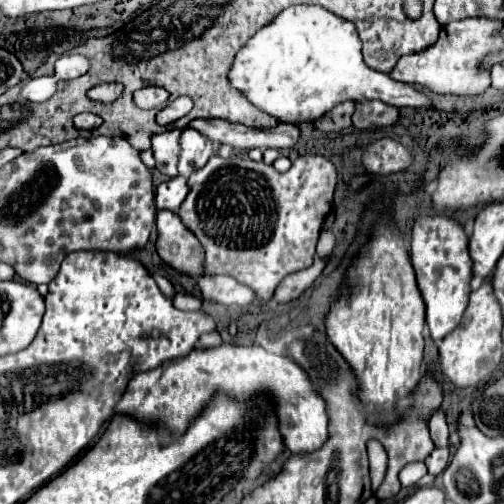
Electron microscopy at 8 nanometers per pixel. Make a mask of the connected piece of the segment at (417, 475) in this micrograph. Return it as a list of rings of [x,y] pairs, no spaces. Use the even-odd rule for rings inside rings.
[[[409,463],[409,465],[405,465],[405,467],[401,469],[399,481],[401,481],[403,487],[409,487],[409,485],[417,483],[425,473],[427,473],[425,463]]]

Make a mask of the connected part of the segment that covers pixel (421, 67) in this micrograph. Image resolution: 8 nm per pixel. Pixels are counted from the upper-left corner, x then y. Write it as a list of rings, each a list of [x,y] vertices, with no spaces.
[[[463,19],[451,21],[441,27],[441,35],[435,45],[427,47],[421,53],[401,57],[395,69],[389,73],[391,79],[403,81],[415,87],[421,87],[431,93],[453,93],[453,95],[479,95],[491,85],[489,71],[479,71],[477,63],[503,47],[503,41],[497,37],[501,21],[491,19]]]

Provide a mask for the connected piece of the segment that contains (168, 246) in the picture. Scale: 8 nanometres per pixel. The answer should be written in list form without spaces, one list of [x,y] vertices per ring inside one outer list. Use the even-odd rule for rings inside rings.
[[[157,211],[157,253],[185,275],[203,275],[203,247],[173,211]]]

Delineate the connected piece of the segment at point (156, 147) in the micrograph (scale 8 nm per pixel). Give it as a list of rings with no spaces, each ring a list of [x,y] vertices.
[[[171,129],[167,133],[159,133],[151,137],[153,143],[153,157],[157,161],[155,169],[165,175],[165,177],[175,177],[177,175],[177,153],[179,153],[179,133],[177,129]]]

